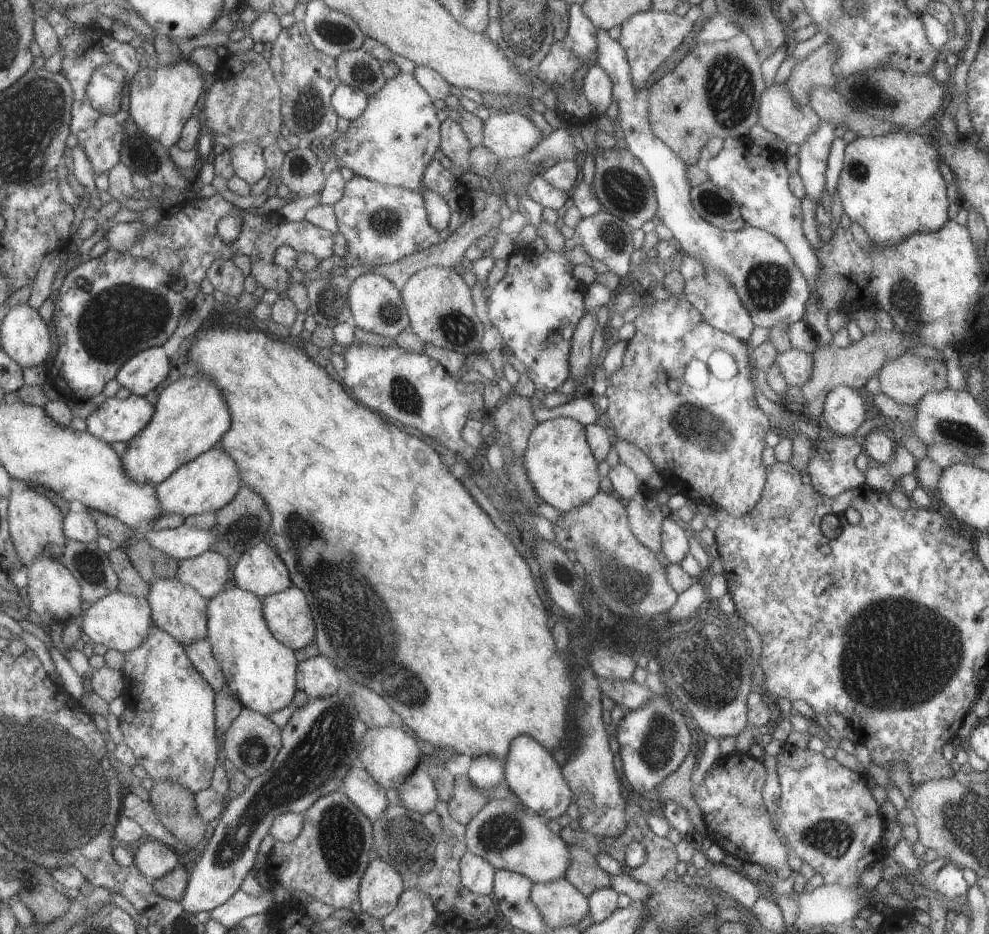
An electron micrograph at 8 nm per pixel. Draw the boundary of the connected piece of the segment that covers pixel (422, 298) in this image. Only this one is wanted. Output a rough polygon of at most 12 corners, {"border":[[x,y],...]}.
{"border":[[423,267],[399,292],[421,342],[479,353],[485,328],[455,268]]}

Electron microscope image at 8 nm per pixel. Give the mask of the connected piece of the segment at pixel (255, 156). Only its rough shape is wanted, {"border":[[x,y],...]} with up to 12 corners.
{"border":[[250,142],[228,148],[236,177],[247,184],[266,172],[262,148]]}

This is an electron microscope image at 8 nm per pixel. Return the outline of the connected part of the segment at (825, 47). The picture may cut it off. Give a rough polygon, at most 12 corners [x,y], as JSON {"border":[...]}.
{"border":[[825,41],[795,63],[785,82],[795,104],[814,86],[832,88],[839,55]]}

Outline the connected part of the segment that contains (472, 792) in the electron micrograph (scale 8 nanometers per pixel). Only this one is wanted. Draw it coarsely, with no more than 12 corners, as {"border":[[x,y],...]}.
{"border":[[455,775],[446,805],[466,826],[488,800],[466,775]]}

